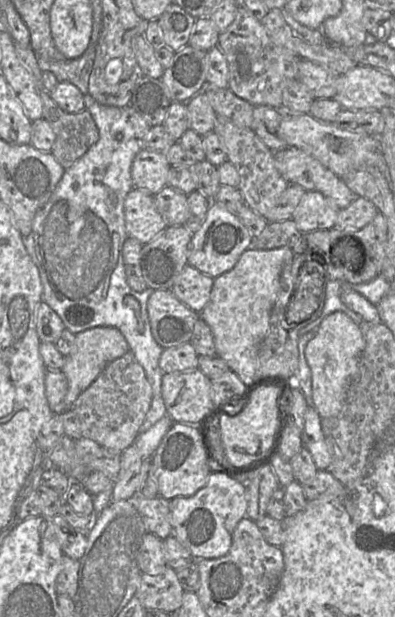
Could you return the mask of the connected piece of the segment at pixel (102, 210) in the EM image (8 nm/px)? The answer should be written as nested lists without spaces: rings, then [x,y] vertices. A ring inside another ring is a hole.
[[[84,96],[85,110],[94,119],[98,130],[98,141],[65,172],[49,200],[36,212],[32,232],[23,237],[24,246],[36,264],[43,287],[42,300],[61,318],[65,329],[78,334],[94,327],[113,327],[125,337],[129,352],[144,368],[152,386],[152,402],[142,425],[142,431],[150,429],[157,421],[167,415],[162,398],[161,383],[164,372],[159,366],[163,348],[154,340],[149,324],[147,302],[154,290],[133,291],[126,280],[122,257],[122,246],[129,237],[124,216],[124,202],[127,194],[134,188],[131,167],[135,156],[144,148],[135,136],[132,125],[125,116],[125,110],[107,106],[92,96]]]

